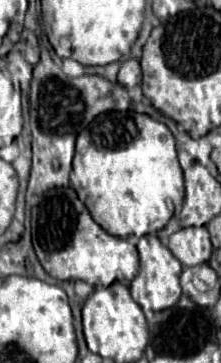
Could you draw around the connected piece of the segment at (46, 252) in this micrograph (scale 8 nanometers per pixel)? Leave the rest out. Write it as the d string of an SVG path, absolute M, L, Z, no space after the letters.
M73 188L49 190L33 210L31 230L33 230L33 246L35 246L37 258L39 258L39 262L43 264L45 272L51 278L57 278L57 280L83 280L91 286L111 286L115 280L117 282L131 282L139 272L139 254L137 254L135 244L131 244L128 239L107 234L89 216L85 204L77 198L77 192Z

